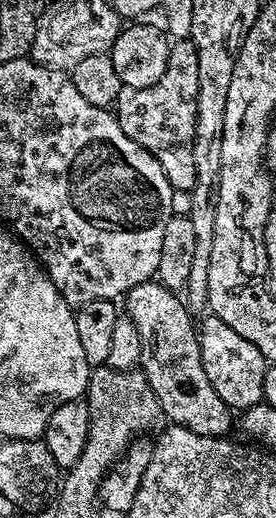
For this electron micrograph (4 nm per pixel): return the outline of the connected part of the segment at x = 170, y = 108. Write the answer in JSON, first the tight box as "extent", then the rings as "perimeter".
{"extent":[113,39,197,193],"perimeter":[[[189,39],[174,42],[169,51],[169,67],[165,67],[165,75],[153,83],[153,87],[129,87],[125,85],[114,103],[113,112],[119,120],[121,131],[133,139],[157,163],[161,163],[161,171],[165,171],[165,179],[169,179],[171,188],[190,193],[193,183],[197,183],[197,167],[193,167],[193,135],[197,131],[197,47]]]}

